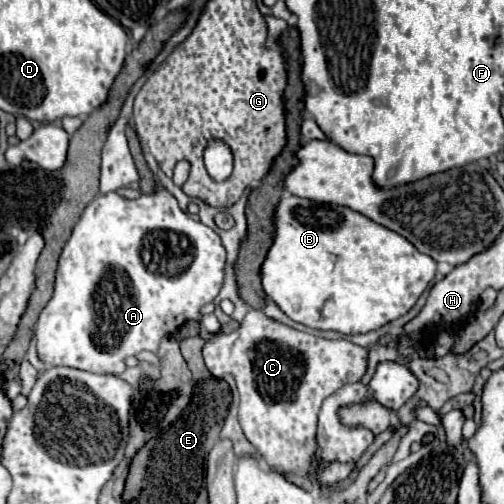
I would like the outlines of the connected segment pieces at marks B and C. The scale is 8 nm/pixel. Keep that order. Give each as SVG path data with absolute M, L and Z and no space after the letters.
M284 195L278 203L278 209L276 209L276 235L274 235L274 243L266 255L266 261L262 265L262 287L266 291L266 295L292 319L292 321L298 321L306 327L312 327L312 329L322 329L322 331L338 331L338 333L344 333L344 335L356 335L356 333L368 333L368 331L374 331L374 329L380 329L382 325L406 315L418 301L418 297L428 289L430 281L434 279L436 275L436 261L424 253L420 253L410 241L406 241L402 235L394 233L392 229L386 229L384 225L378 225L374 223L372 219L364 217L362 213L358 211L352 211L348 207L338 207L338 205L320 205L320 203L314 203L314 201L308 201L308 199L302 199L302 197L294 197L294 195Z
M250 309L244 321L240 323L238 331L212 337L206 343L202 353L204 353L206 367L214 377L222 377L224 373L234 375L240 391L240 411L238 411L240 427L246 439L256 447L256 451L266 459L270 467L280 467L286 473L294 473L296 469L302 469L320 487L332 487L350 477L350 473L354 471L354 463L342 465L338 461L322 463L320 459L314 459L318 447L316 445L318 411L322 401L328 395L338 391L342 385L356 383L364 377L368 369L368 349L358 347L346 339L328 341L322 337L296 331L284 323L266 317L262 311Z

